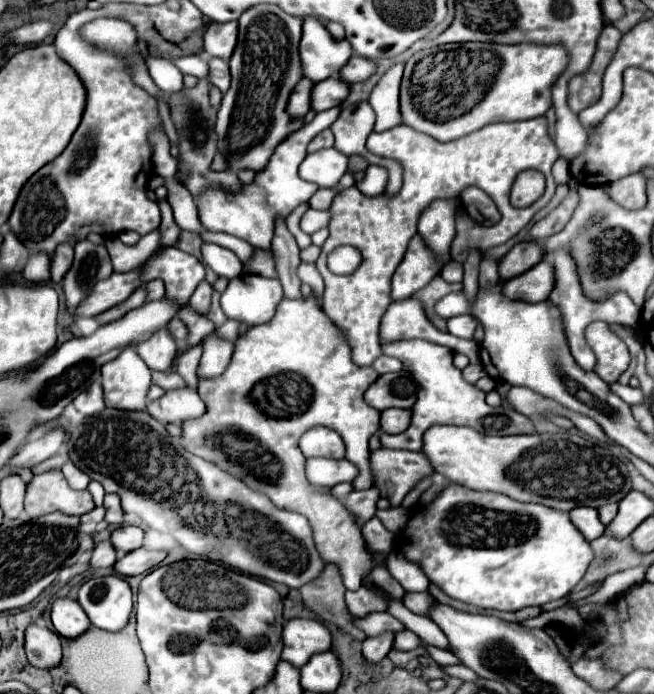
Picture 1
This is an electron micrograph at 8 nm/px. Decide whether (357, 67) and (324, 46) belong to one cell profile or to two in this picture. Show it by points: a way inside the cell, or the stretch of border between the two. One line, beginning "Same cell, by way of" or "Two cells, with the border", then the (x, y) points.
Two cells, with the border (338, 76), (339, 71), (349, 62), (349, 59), (354, 54)

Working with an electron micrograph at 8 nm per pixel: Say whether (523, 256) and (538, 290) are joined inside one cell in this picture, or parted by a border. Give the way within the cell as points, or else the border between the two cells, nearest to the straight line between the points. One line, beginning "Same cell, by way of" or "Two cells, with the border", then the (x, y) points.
Two cells, with the border (502, 282), (511, 280), (513, 279), (513, 277), (518, 277), (519, 275), (522, 275), (531, 267), (537, 265), (537, 263), (540, 263), (544, 258)

